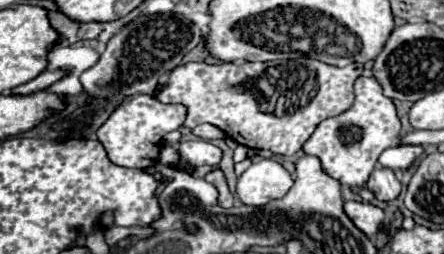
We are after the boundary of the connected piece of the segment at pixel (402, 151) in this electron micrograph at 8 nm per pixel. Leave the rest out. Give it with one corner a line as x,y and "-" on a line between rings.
394,146
384,150
378,162
380,166
390,170
408,170
416,162
416,158
420,158
422,152
424,152
422,146

